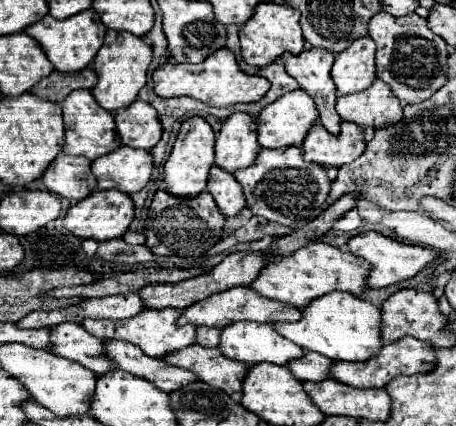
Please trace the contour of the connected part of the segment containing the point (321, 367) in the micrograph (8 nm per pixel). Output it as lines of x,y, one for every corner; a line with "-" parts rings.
306,351
306,355
302,359
296,359
292,363
288,363
286,367
292,371
292,375
300,381
322,381
324,377
330,377
330,365
334,361
314,353
314,351

